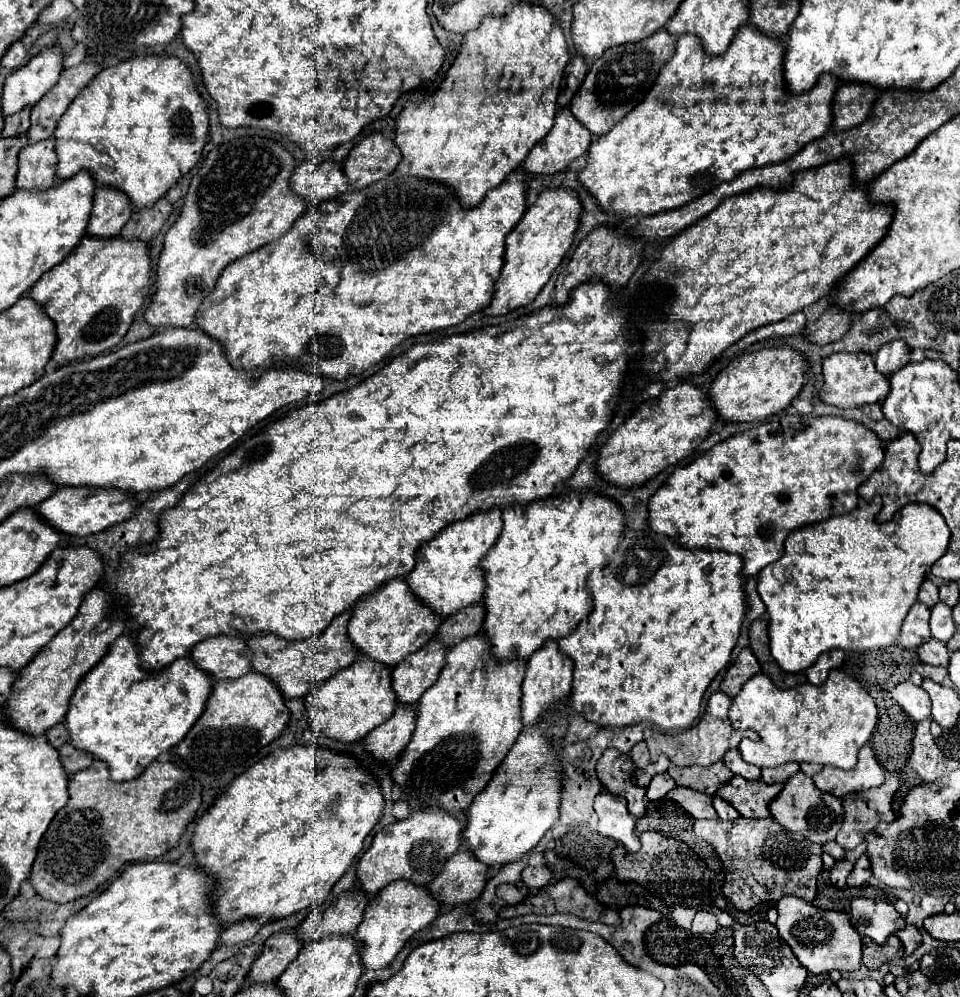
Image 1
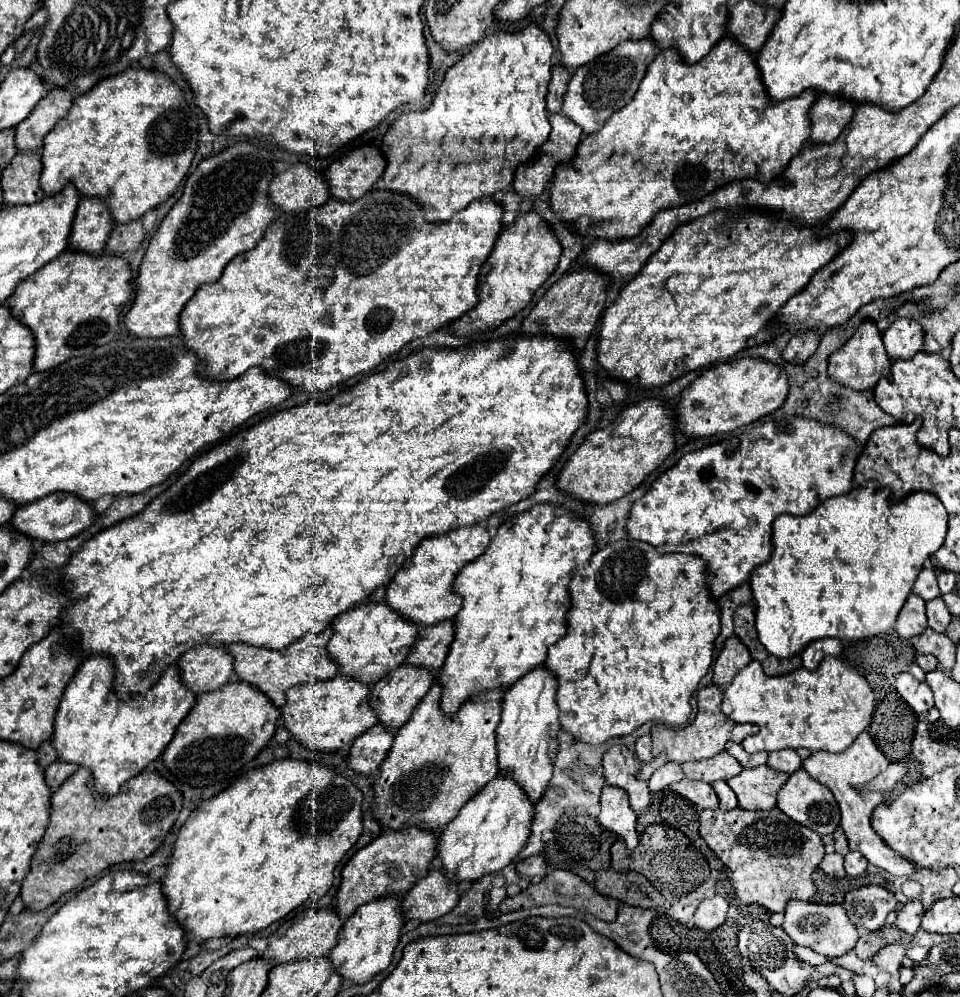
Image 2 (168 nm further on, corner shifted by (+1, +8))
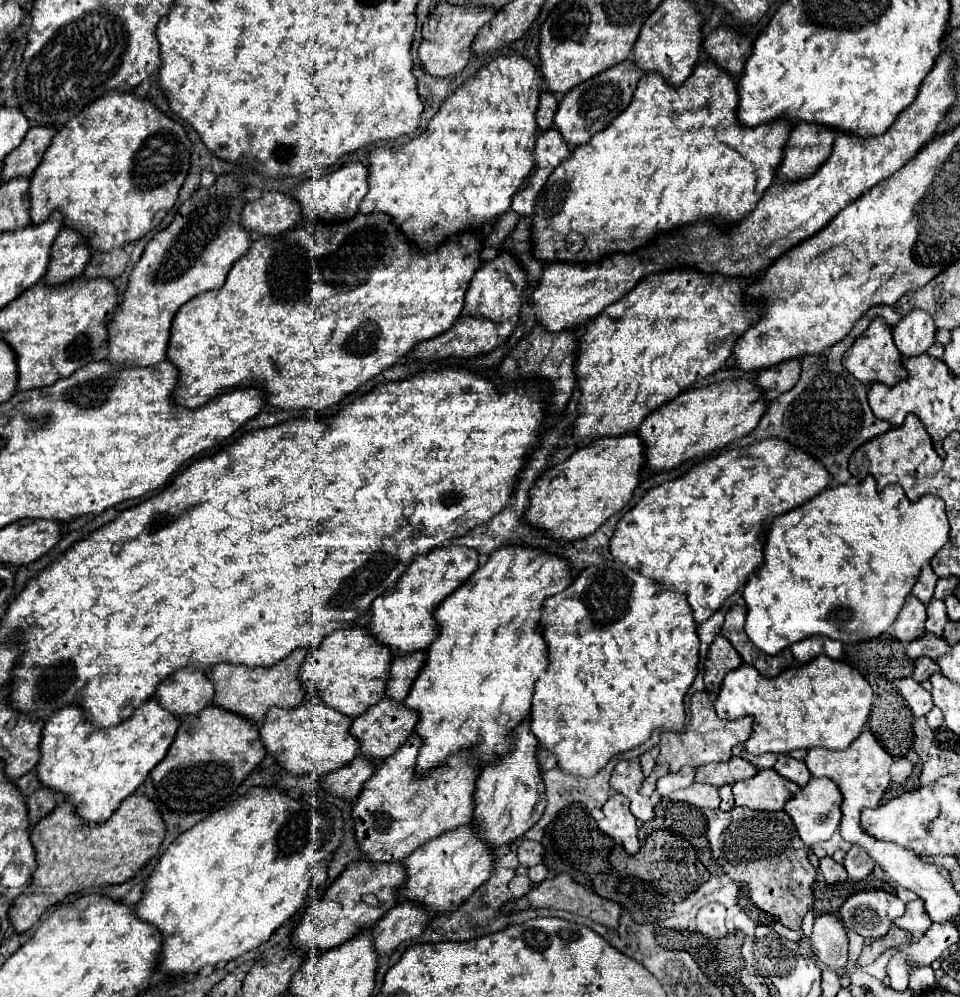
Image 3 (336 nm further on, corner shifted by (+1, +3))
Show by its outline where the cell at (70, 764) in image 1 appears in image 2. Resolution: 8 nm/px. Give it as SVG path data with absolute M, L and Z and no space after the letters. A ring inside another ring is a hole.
M53 761L47 769L45 769L45 779L49 783L49 787L55 791L79 765L77 763L63 763L63 761Z

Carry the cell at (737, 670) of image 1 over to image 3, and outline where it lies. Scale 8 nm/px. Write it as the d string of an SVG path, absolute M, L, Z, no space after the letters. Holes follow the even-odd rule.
M717 634L713 644L709 646L707 660L705 660L705 676L703 676L705 690L711 690L713 694L717 694L725 674L739 668L741 664L743 664L743 660L735 652L735 648L727 642L727 638L723 634Z

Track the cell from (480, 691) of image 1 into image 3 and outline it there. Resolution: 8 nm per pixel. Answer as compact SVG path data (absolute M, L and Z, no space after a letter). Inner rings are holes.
M413 734L407 744L373 772L353 804L355 838L367 862L401 862L431 838L471 822L473 790L479 776L475 772L477 766L471 762L471 752L463 750L459 756L451 756L441 768L419 778L415 774L419 748L421 740Z

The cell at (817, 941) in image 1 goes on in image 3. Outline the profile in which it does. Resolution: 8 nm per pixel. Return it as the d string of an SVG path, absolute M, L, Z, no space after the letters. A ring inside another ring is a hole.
M821 914L815 918L809 944L823 964L831 968L841 968L847 964L847 934L839 918L831 914Z

